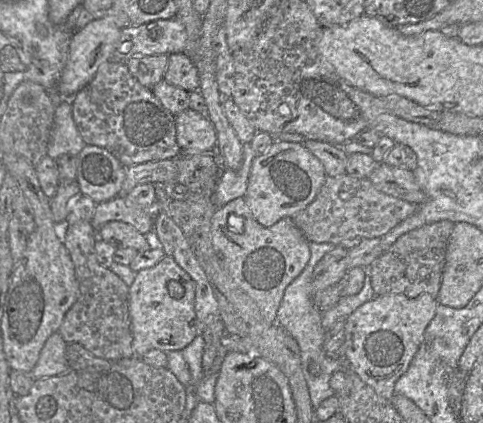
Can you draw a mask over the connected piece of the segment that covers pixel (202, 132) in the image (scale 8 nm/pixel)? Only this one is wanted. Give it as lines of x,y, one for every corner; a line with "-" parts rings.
188,108
175,116
176,140
182,151
211,153
217,144
215,128
208,118

